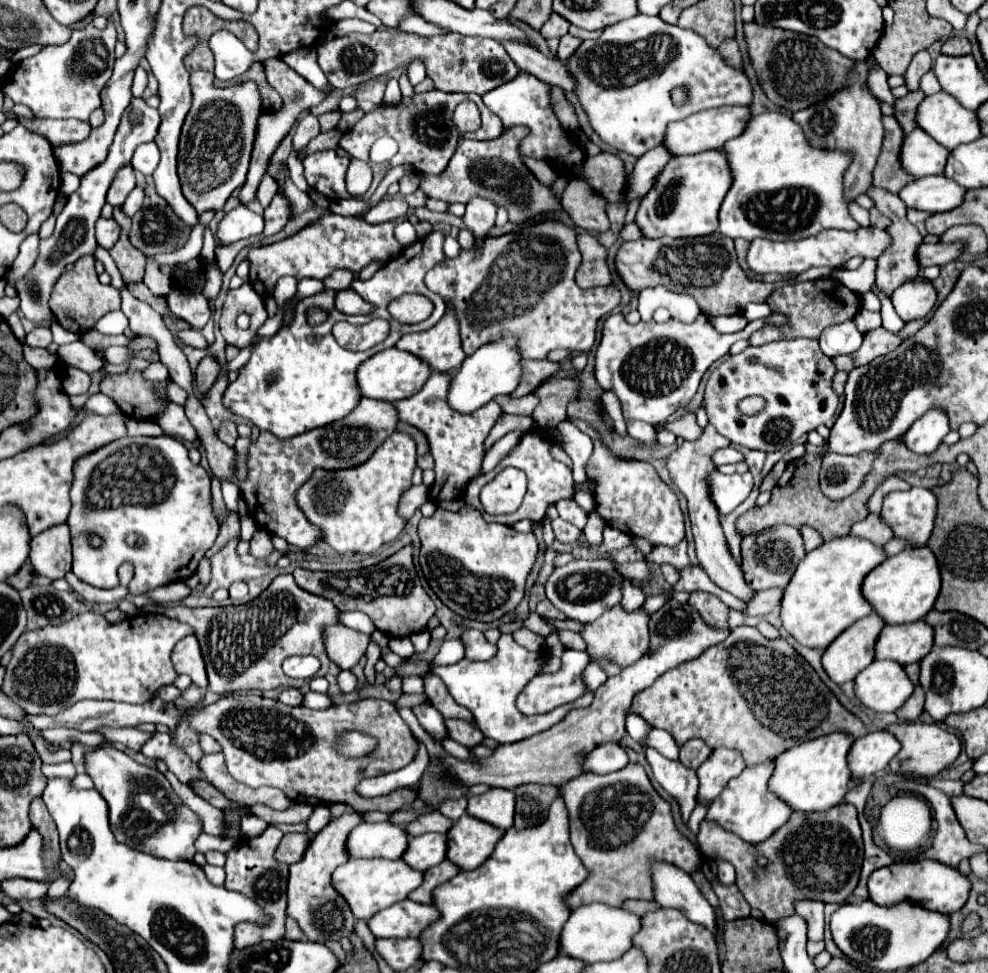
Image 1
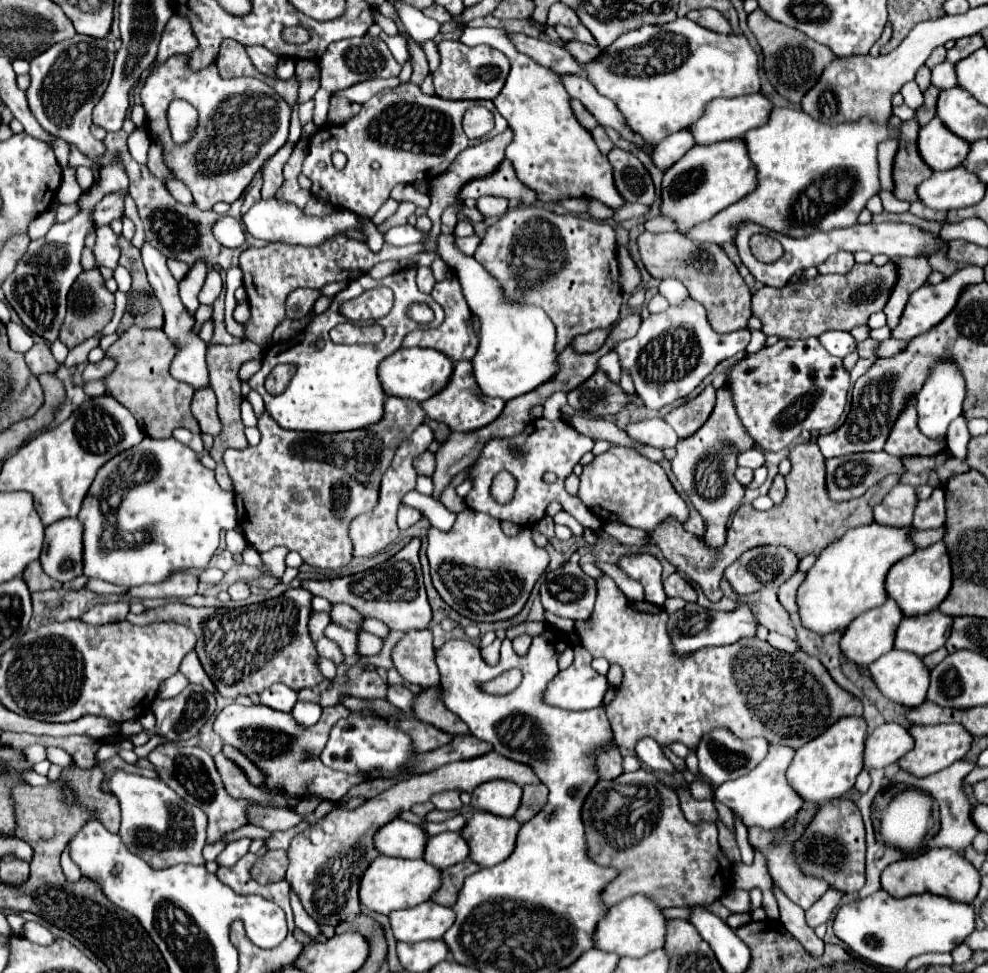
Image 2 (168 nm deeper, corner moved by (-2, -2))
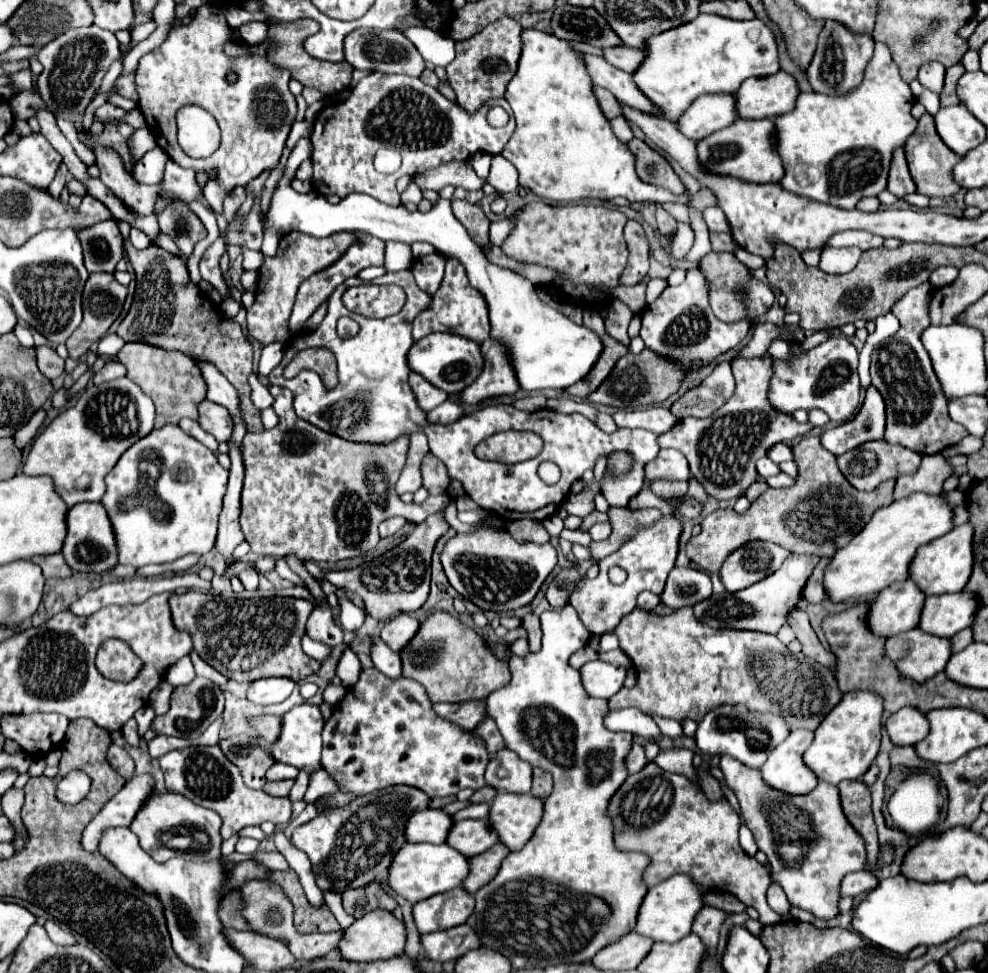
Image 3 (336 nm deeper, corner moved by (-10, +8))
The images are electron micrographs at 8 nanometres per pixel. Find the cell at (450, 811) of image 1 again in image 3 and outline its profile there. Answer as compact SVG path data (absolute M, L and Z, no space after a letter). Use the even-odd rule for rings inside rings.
M365 668L359 676L359 682L347 690L347 696L335 706L335 712L325 722L321 764L337 780L339 790L343 792L365 796L385 786L407 784L421 788L429 798L435 798L457 796L457 792L463 788L483 788L483 774L489 764L489 754L485 744L481 744L481 740L477 740L471 732L465 732L455 724L441 720L439 716L433 716L431 702L421 684L409 678L389 680L375 668Z

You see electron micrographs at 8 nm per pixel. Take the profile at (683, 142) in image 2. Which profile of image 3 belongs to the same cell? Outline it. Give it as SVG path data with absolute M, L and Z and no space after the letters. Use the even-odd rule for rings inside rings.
M701 96L701 100L695 100L685 110L685 116L677 120L677 126L683 136L699 142L733 122L733 96Z

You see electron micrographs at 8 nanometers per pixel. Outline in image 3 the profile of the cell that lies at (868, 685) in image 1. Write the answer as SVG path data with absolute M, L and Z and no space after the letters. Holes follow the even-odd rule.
M913 628L887 638L885 652L903 678L925 684L935 674L943 672L951 656L951 644L947 638L929 636L919 628Z

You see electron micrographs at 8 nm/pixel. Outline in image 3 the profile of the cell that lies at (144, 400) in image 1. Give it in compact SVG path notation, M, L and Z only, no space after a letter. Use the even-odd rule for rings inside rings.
M127 342L117 356L101 356L105 362L119 360L127 368L127 378L133 380L153 402L157 408L155 428L161 428L169 422L177 424L181 418L197 420L197 404L205 398L205 380L193 360L179 350L165 350L159 346L151 346L145 342Z

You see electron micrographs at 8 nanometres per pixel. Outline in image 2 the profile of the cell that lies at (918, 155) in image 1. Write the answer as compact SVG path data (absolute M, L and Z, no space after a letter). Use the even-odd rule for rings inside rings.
M935 116L927 126L919 130L919 152L921 158L931 166L931 170L949 170L955 166L961 166L965 156L969 154L969 142L963 138L957 138L951 130L945 130L945 124Z

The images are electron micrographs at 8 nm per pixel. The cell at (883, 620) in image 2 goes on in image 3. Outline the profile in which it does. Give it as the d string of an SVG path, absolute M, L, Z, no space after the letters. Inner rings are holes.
M913 580L897 582L885 588L867 612L867 626L879 638L889 638L917 626L925 596Z

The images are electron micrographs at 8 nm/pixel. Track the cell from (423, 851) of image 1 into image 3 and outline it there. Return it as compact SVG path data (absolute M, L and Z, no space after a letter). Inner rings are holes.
M487 820L455 822L447 834L447 844L467 858L489 850L495 842L497 842L497 834L493 832Z

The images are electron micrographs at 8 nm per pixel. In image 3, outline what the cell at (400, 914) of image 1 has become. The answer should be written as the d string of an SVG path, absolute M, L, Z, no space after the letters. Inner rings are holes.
M453 888L413 904L413 920L421 934L459 926L467 920L469 912L473 912L473 896L463 888Z

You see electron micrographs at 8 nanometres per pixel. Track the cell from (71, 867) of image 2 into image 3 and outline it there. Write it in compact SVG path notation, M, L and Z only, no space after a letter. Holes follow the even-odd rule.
M133 776L105 806L103 810L85 826L81 834L81 848L93 852L99 844L99 836L111 826L129 826L137 808L145 802L145 796L155 790L151 776Z

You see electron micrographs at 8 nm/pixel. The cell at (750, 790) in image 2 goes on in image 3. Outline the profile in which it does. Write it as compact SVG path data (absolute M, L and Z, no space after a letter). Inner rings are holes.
M791 732L759 768L763 782L785 794L809 794L819 782L801 758L803 752L809 748L811 740L813 732Z

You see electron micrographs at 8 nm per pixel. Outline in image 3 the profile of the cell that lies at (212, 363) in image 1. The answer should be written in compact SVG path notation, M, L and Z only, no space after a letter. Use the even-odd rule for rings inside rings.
M203 400L199 404L199 424L203 430L213 434L219 442L227 442L233 432L233 418L227 408L215 404L211 400Z

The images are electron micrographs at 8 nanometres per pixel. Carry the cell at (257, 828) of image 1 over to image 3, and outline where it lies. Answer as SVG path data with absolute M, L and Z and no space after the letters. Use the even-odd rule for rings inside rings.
M239 838L235 850L241 852L241 854L249 854L251 856L251 854L255 854L257 846L259 846L259 840L255 840L255 838Z

